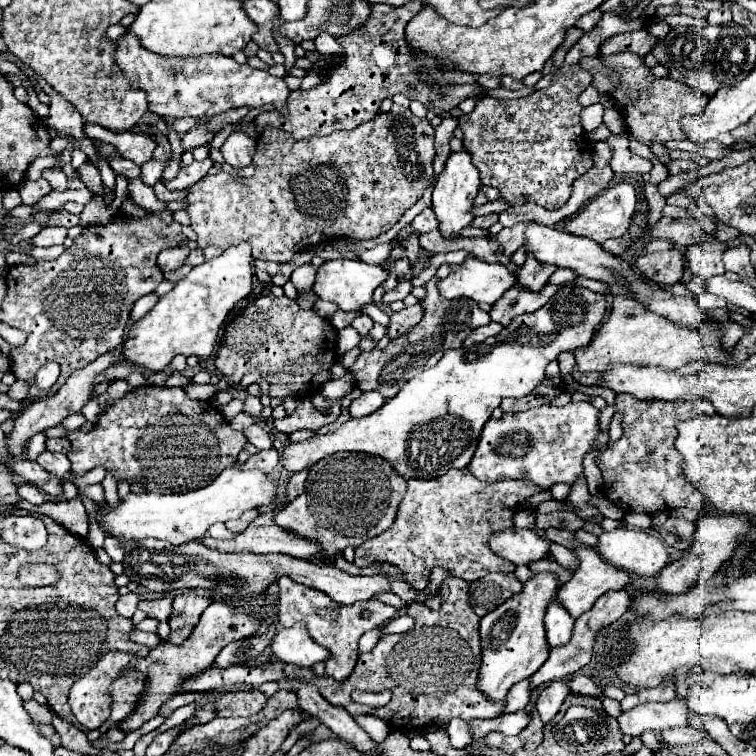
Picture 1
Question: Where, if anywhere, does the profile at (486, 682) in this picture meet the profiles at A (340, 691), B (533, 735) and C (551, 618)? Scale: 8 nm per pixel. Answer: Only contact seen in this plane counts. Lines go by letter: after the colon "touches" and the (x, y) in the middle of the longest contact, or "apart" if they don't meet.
A: touches (480, 666)
B: apart
C: touches (544, 624)

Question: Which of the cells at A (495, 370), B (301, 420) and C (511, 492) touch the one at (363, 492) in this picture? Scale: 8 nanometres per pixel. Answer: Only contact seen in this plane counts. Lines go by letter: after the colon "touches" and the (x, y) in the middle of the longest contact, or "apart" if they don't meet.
A: touches (366, 453)
B: apart
C: touches (392, 522)

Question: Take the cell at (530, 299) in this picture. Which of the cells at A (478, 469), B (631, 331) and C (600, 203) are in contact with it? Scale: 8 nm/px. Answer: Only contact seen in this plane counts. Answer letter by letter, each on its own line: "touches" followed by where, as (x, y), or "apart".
A: apart
B: apart
C: apart

